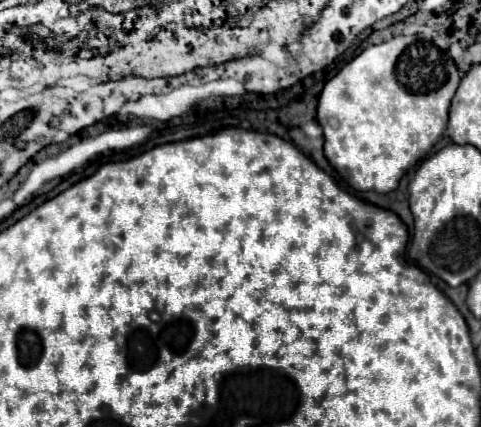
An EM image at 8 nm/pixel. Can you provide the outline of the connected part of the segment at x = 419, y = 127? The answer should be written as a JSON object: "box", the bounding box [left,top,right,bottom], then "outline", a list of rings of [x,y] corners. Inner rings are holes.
{"box":[317,36,459,194],"outline":[[[393,36],[379,46],[367,46],[325,84],[319,96],[317,120],[323,126],[325,158],[339,176],[359,192],[375,190],[387,194],[395,190],[401,176],[413,168],[445,132],[451,98],[459,82],[459,70],[441,36]],[[329,120],[337,120],[339,126],[333,128]]]}

